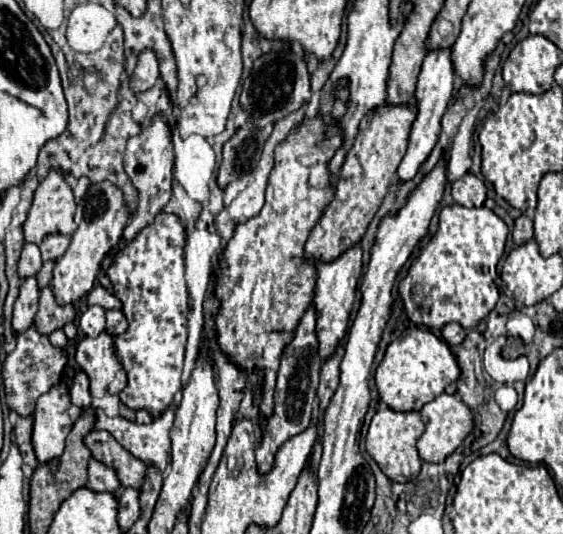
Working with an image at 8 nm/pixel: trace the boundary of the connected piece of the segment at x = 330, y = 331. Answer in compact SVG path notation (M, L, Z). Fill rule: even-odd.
M355 244L349 250L345 250L341 256L337 256L335 260L317 264L319 278L317 278L317 288L315 288L313 302L315 302L315 308L317 308L317 338L319 338L319 354L323 356L323 360L333 354L333 350L337 348L337 344L341 342L341 338L347 332L357 282L359 282L359 276L361 276L361 254L363 254L361 246Z

